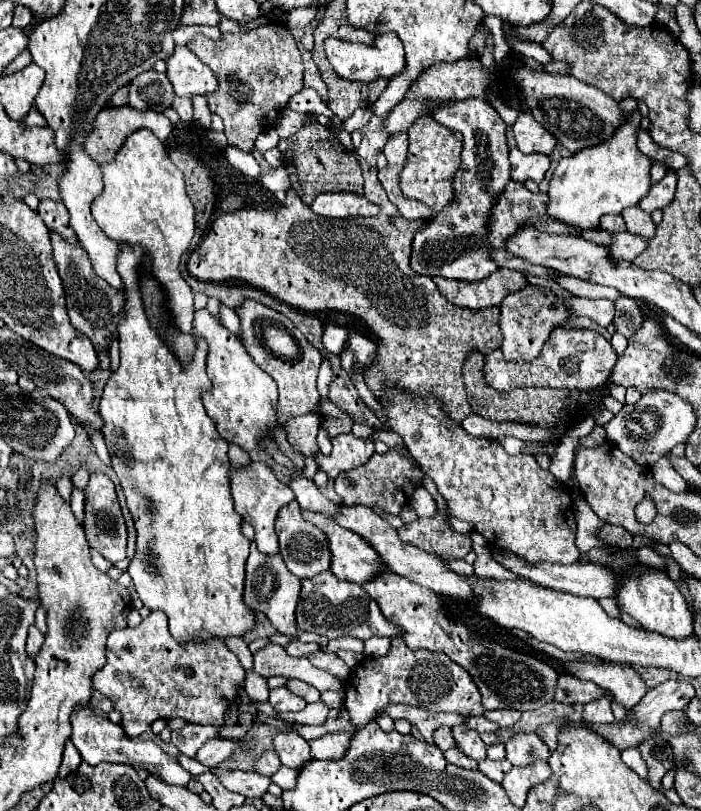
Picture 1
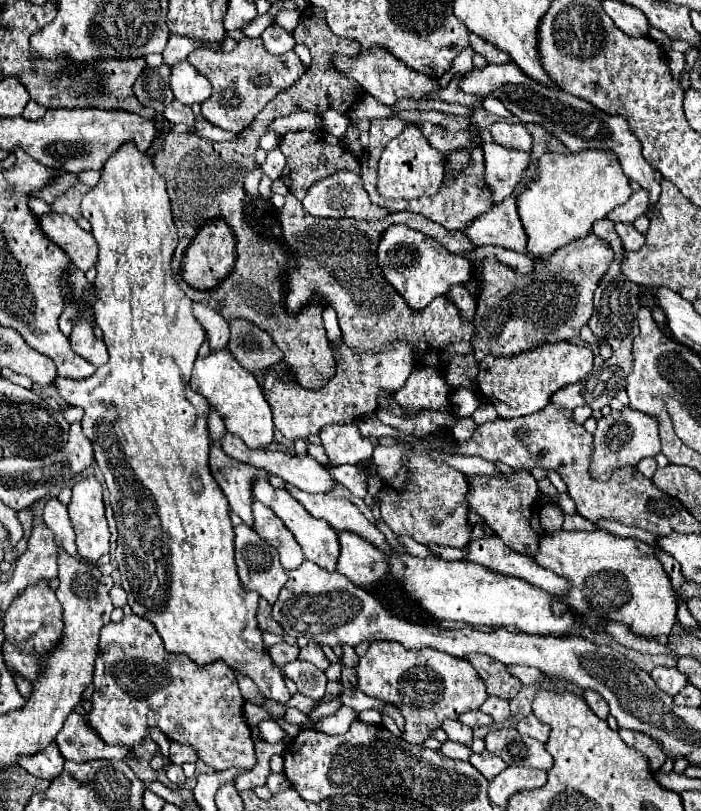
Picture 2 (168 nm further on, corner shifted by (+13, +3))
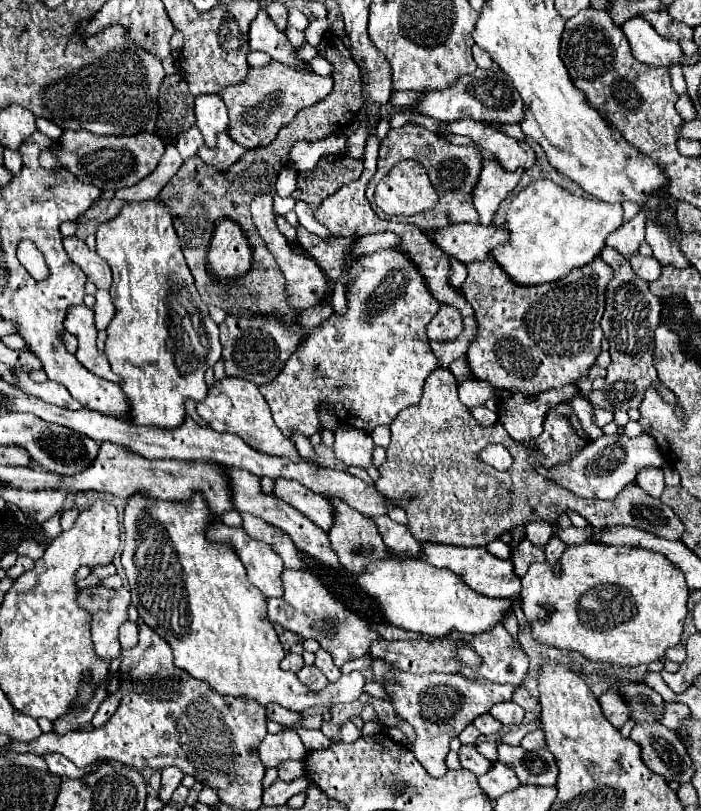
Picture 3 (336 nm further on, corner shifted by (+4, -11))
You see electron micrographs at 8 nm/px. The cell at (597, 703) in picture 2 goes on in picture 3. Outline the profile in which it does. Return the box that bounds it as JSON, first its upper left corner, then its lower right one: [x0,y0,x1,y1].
[598,690,630,728]

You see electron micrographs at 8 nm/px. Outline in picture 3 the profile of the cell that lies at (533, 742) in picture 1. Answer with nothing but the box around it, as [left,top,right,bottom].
[498,744,558,786]

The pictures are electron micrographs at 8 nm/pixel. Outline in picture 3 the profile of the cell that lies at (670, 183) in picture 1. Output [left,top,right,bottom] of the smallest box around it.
[606,212,646,258]

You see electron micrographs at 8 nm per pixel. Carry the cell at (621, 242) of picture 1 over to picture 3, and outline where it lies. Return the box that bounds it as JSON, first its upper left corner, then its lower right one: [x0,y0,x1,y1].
[460,258,610,394]

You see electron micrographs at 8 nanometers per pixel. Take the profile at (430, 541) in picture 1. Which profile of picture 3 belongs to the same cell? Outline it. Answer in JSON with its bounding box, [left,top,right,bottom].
[376,368,682,546]

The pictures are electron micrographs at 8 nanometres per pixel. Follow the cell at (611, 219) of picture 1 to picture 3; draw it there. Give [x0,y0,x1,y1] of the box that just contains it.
[590,246,674,410]

